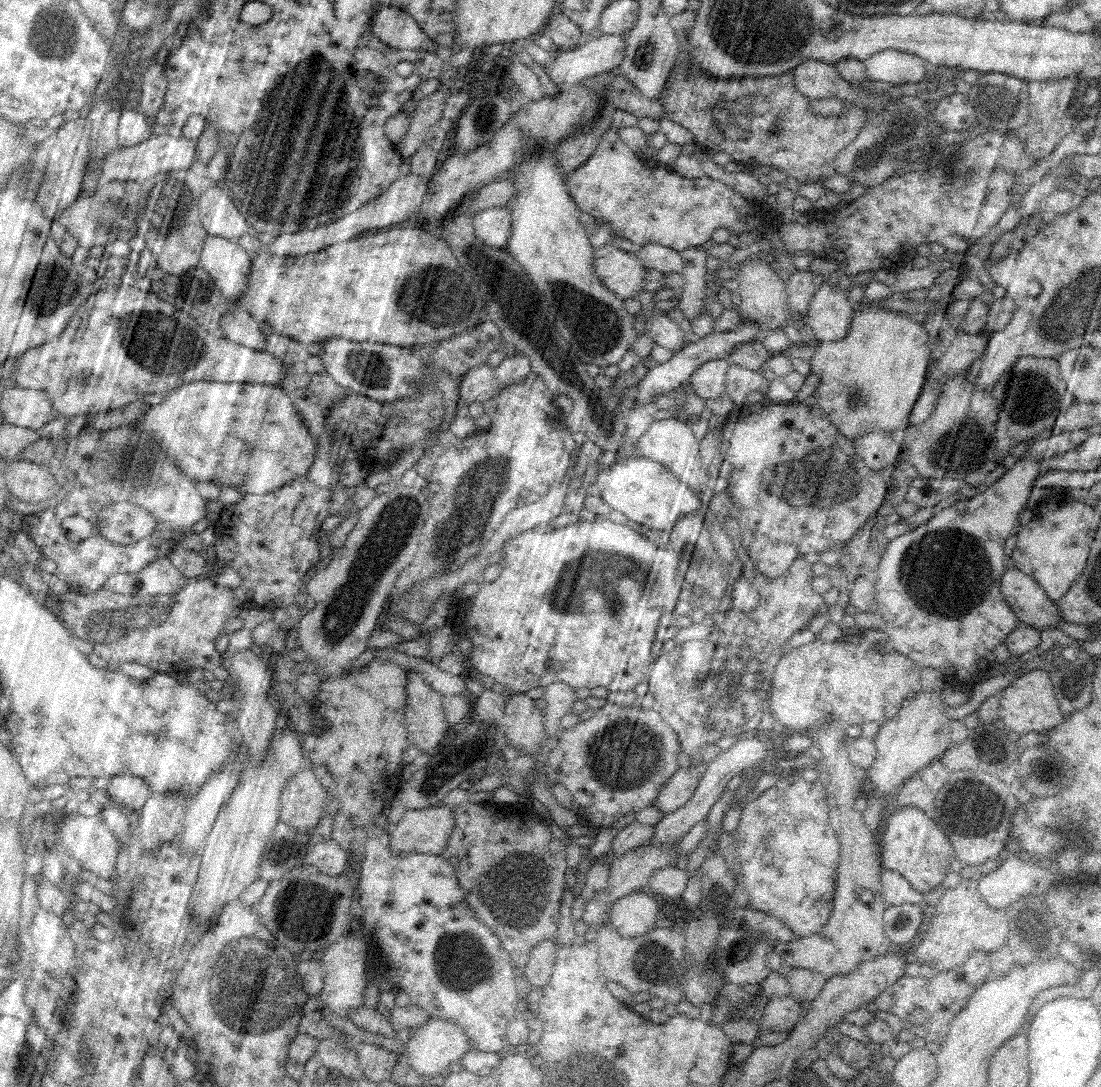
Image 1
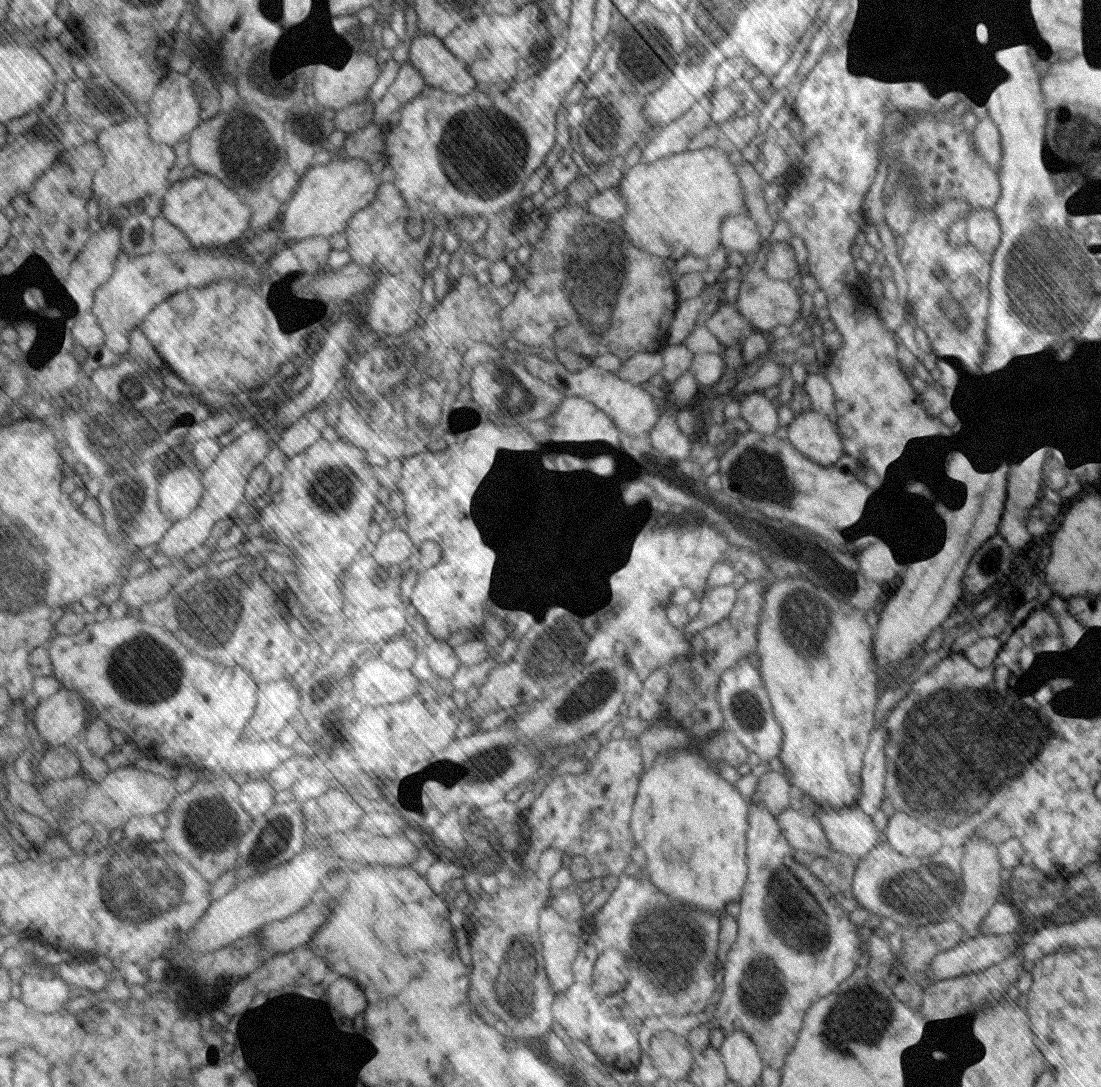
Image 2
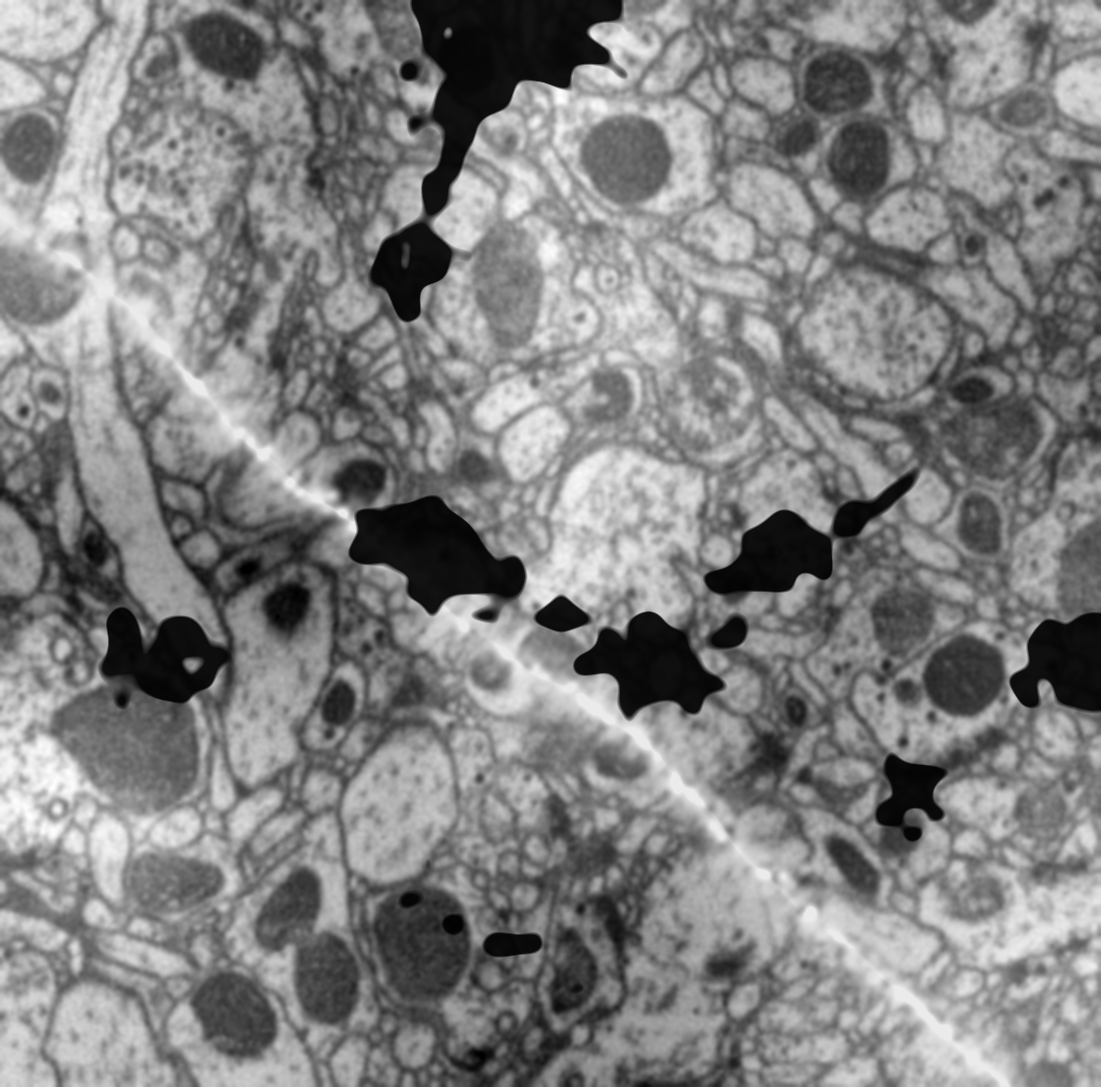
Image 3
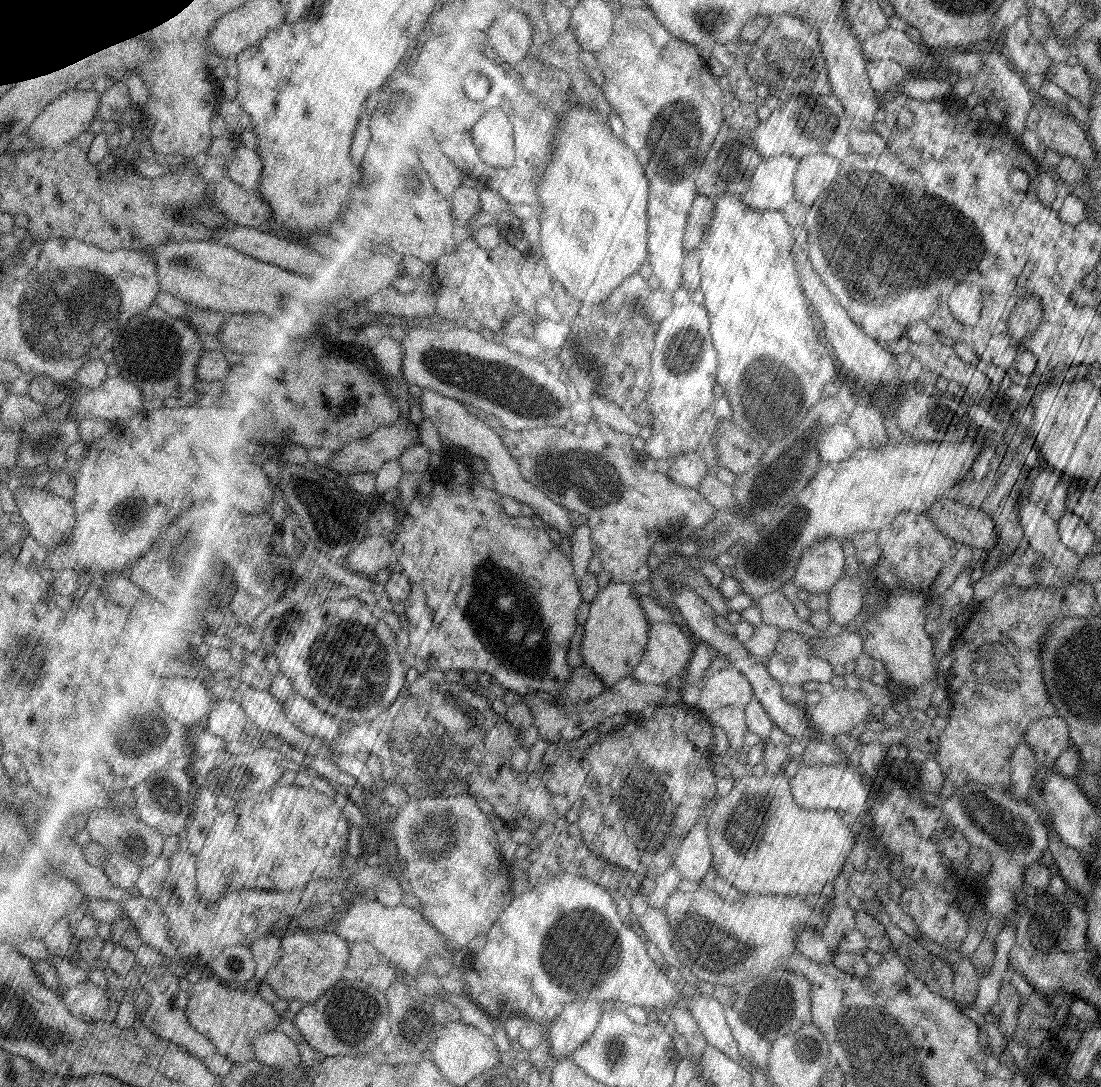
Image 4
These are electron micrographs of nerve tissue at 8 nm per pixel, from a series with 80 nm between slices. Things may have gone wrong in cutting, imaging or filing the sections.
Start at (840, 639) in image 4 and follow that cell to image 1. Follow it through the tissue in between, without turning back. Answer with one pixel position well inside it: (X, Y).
(692, 300)

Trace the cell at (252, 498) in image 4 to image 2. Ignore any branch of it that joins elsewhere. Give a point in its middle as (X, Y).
(278, 703)

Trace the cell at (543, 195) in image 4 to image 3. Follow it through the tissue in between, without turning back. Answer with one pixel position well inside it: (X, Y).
(397, 810)

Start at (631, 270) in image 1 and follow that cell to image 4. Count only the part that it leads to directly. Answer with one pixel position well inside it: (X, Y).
(822, 563)

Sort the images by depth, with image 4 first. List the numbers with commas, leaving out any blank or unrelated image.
4, 1, 2, 3

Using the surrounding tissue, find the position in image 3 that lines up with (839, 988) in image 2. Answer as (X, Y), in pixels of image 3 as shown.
(251, 979)

